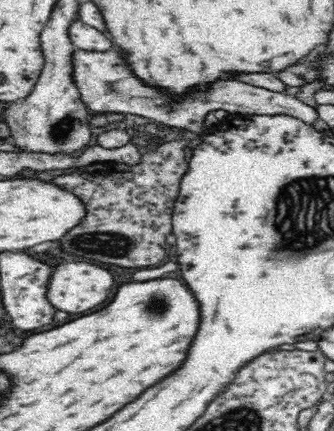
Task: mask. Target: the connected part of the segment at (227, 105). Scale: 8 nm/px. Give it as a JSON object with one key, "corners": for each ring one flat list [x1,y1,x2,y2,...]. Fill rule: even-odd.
{"corners":[[111,48,107,52,89,52,75,50,73,52,73,79,79,87,81,99,91,113,136,114,143,118,151,118,162,126,169,126,179,131,189,130,198,135,205,132,203,124,209,112,218,114,232,113,239,115,289,115,304,123,313,125,317,120,318,111,313,107,299,101,297,97,285,92,271,91,252,84,243,84,239,80,219,80,209,86,205,92,187,94,175,98,167,92,161,92,157,86,145,88,145,81,137,77,129,67,123,52],[225,110,225,112,221,112]]}

